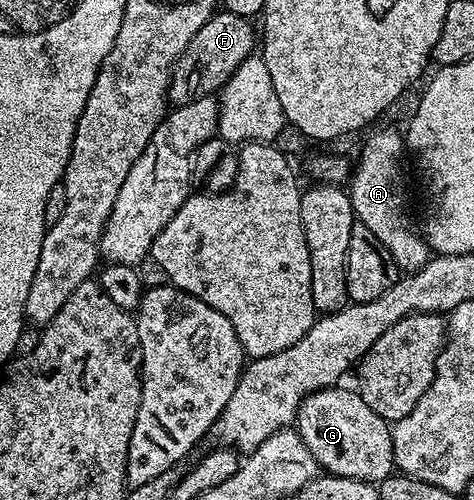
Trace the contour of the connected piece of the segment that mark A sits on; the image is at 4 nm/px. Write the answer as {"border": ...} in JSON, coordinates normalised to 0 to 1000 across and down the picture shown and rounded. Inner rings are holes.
{"border":[[[800,258],[793,266],[776,264],[766,282],[766,300],[757,306],[757,330],[747,332],[745,352],[736,362],[741,412],[755,448],[778,454],[795,478],[812,492],[812,502],[829,510],[829,526],[852,548],[878,546],[914,508],[901,490],[901,478],[867,444],[867,426],[859,420],[859,378],[850,372],[850,306],[854,274],[833,258]]]}

